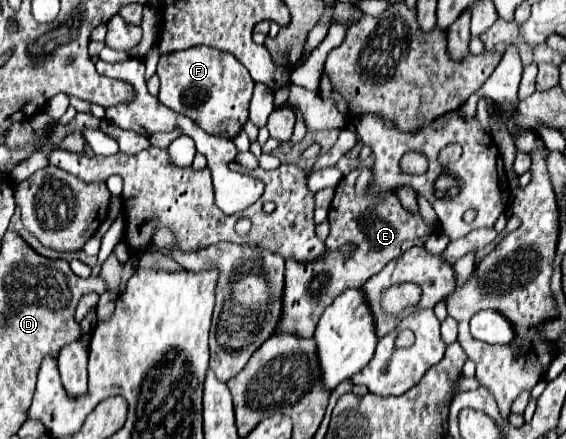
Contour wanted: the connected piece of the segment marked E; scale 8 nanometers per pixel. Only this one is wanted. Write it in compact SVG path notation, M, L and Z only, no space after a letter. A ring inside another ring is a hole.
M356 167L336 187L336 195L330 207L330 233L326 239L326 255L314 259L314 263L298 263L296 259L286 261L286 287L284 287L284 317L276 333L288 331L298 337L312 337L322 311L346 289L360 287L382 271L382 267L408 251L410 247L422 247L428 237L436 231L436 225L428 225L420 213L410 213L402 207L396 193L386 193L384 199L374 201L368 195L372 185L372 169ZM342 245L356 245L350 255L340 251Z

